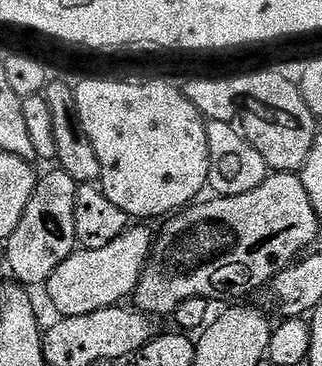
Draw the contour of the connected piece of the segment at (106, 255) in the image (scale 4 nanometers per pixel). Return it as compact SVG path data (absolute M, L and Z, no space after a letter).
M131 226L123 236L116 238L116 242L108 242L108 246L101 250L75 250L67 260L60 262L44 285L44 291L50 295L51 306L58 311L57 315L92 314L96 310L121 305L125 296L126 299L133 297L156 239L155 233L146 228L149 227Z

